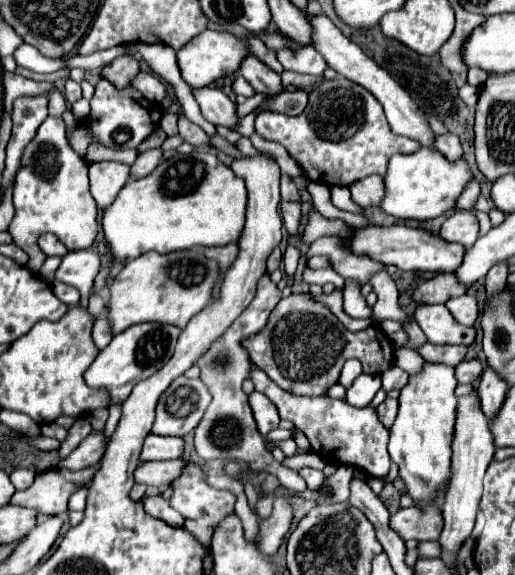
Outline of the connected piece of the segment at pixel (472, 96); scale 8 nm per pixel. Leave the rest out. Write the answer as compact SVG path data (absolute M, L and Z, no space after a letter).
M468 82L460 88L460 98L468 104L468 106L474 106L476 104L476 100L478 100L478 88L474 88L474 86L470 86Z

